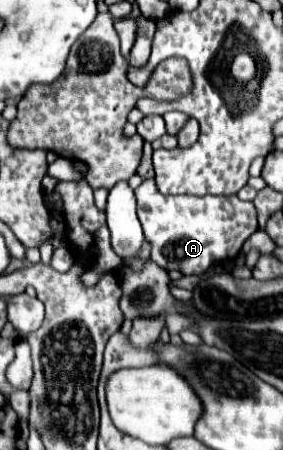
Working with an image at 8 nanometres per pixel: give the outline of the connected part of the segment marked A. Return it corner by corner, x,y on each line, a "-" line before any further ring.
146,179
134,193
138,199
138,219
146,239
152,243
150,257
168,271
178,269
184,275
204,273
218,261
234,259
244,241
258,229
254,203
242,201
236,195
162,195
154,179

